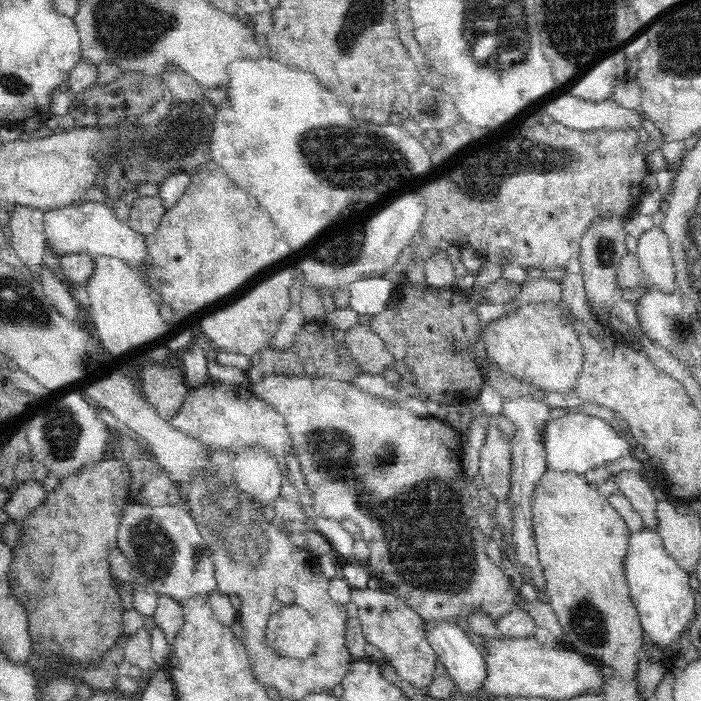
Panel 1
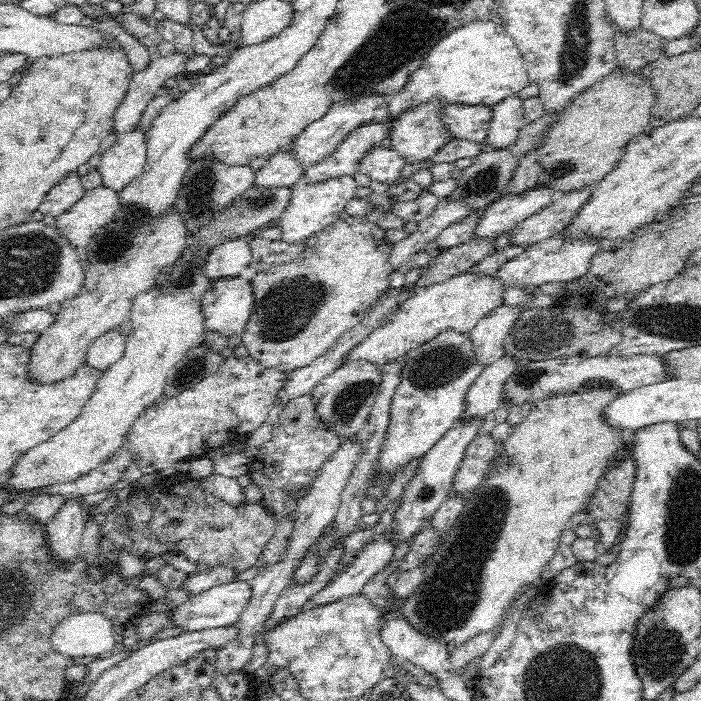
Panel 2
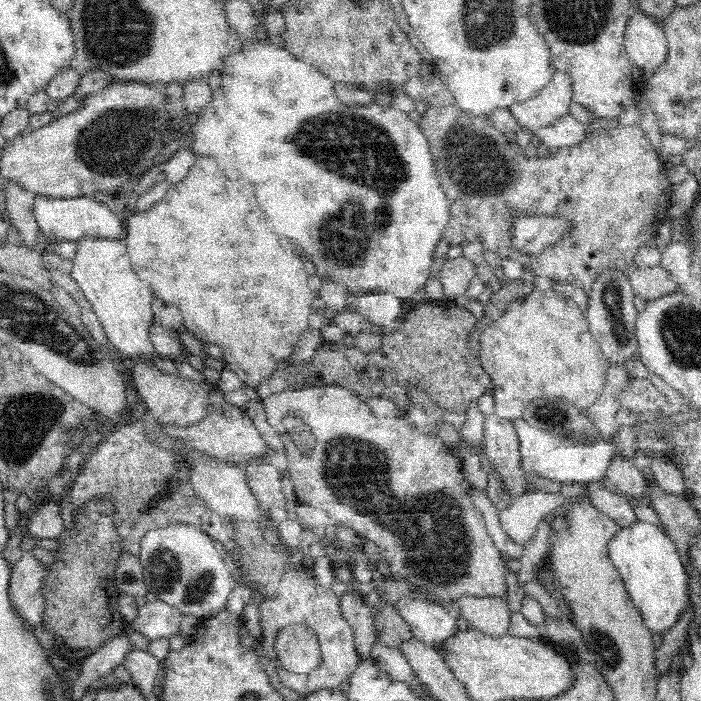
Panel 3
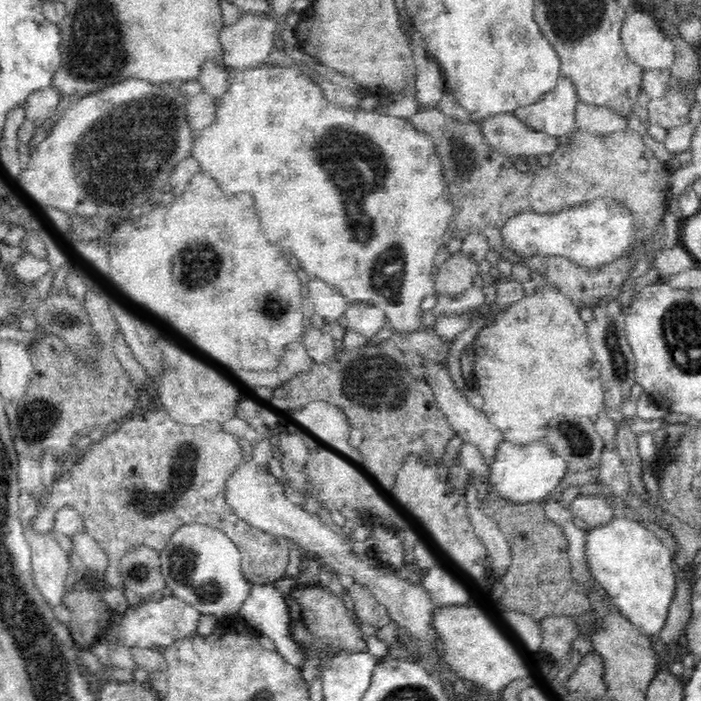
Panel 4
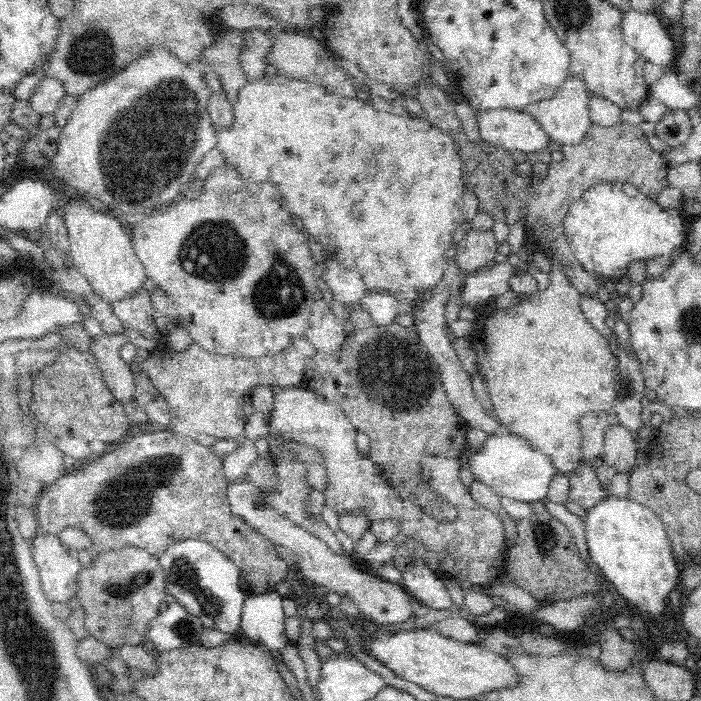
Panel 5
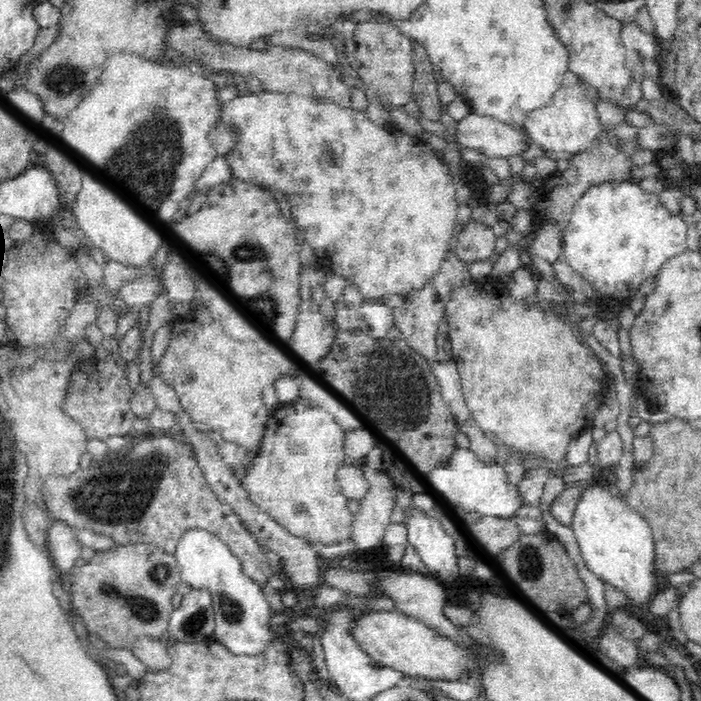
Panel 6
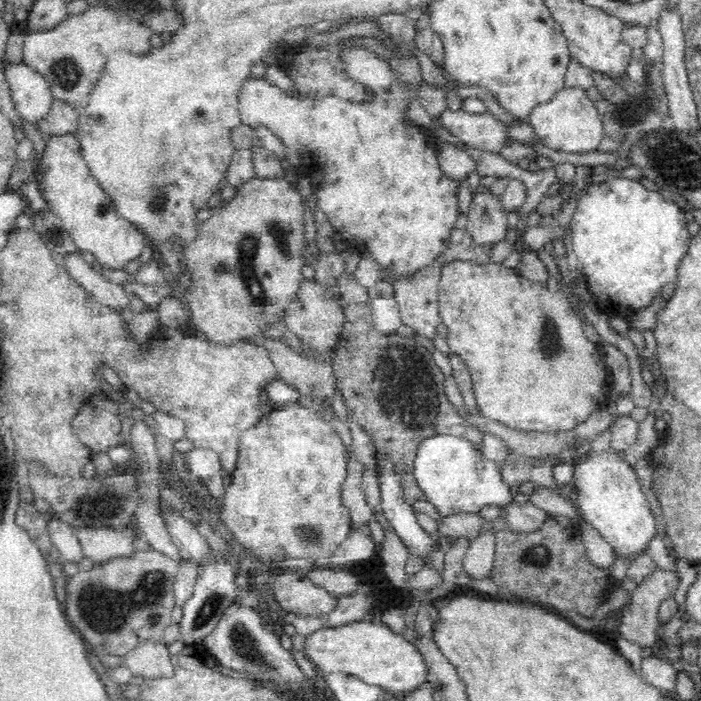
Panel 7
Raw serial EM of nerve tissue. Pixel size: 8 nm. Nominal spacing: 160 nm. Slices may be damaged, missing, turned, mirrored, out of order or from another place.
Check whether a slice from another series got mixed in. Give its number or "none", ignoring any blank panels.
2

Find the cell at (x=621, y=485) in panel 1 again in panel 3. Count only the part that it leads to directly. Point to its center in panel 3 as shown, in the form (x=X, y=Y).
(x=630, y=482)

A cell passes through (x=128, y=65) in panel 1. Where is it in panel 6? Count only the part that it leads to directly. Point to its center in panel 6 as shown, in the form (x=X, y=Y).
(x=114, y=11)

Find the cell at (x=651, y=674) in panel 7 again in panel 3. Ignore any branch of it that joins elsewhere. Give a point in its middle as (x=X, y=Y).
(x=668, y=695)

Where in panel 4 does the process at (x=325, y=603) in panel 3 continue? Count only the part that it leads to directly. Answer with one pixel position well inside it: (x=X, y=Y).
(x=325, y=630)

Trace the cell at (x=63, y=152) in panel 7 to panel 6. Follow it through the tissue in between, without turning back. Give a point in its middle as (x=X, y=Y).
(x=126, y=235)

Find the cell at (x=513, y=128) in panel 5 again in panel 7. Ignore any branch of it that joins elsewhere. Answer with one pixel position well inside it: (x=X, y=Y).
(x=485, y=131)

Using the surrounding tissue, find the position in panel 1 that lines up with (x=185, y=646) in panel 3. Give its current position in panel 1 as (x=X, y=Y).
(x=181, y=640)

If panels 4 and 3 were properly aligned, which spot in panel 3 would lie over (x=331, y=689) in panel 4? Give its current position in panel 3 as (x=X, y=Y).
(x=320, y=700)

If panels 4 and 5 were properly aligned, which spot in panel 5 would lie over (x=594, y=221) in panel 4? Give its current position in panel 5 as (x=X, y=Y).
(x=598, y=216)

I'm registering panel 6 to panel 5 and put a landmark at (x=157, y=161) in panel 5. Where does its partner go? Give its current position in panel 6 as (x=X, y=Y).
(x=141, y=177)

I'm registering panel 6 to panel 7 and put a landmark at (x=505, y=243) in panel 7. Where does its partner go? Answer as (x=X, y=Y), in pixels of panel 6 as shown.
(x=499, y=249)

